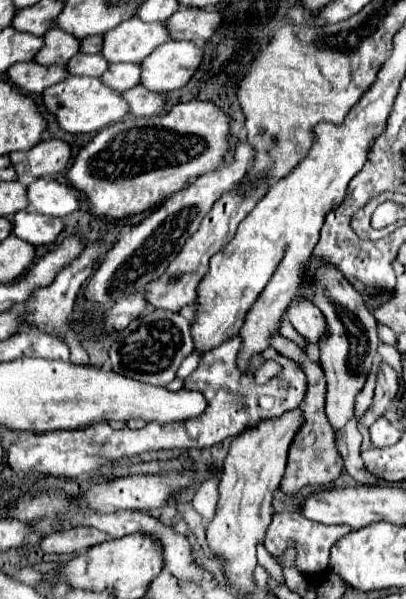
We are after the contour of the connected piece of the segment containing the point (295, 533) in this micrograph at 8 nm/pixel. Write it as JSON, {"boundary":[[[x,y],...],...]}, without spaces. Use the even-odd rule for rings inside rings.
{"boundary":[[[278,513],[278,515],[274,515],[274,519],[272,519],[272,523],[266,531],[264,545],[266,545],[268,553],[274,555],[274,557],[280,555],[286,547],[294,547],[296,553],[298,553],[296,567],[300,569],[302,575],[312,577],[312,575],[318,575],[322,571],[326,571],[330,547],[340,537],[344,537],[348,531],[350,531],[348,525],[322,525],[322,523],[314,523],[306,517],[300,517],[300,513]]]}

